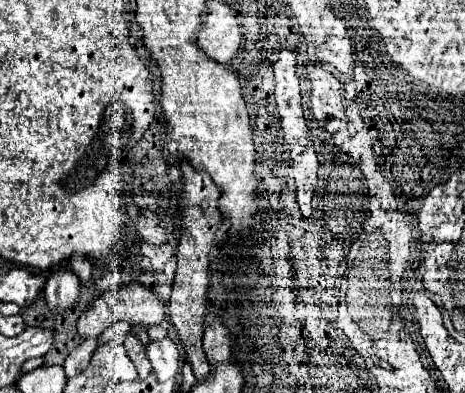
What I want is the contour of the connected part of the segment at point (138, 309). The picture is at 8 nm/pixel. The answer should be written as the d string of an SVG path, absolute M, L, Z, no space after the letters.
M130 285L130 287L114 289L114 291L108 291L104 295L100 295L88 307L88 311L80 315L76 331L78 331L80 339L90 339L90 337L100 337L116 321L128 321L132 327L150 329L150 327L158 325L162 319L164 319L164 305L162 305L162 301L152 291L148 291L146 287L142 287L142 285Z

